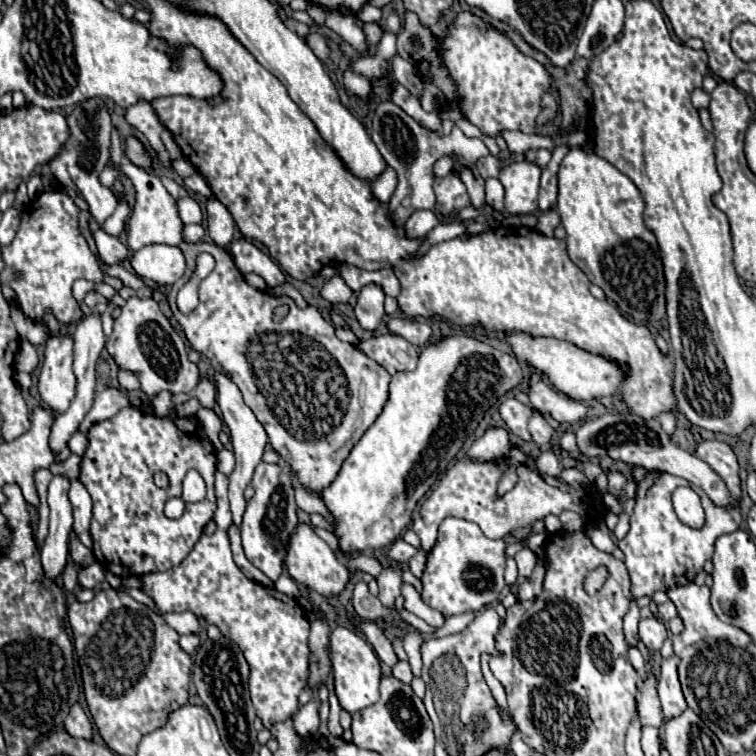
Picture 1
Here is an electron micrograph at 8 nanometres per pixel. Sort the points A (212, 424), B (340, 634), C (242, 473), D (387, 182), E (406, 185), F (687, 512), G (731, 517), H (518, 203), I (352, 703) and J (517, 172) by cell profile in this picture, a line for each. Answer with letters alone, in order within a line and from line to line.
A
B I
C
D
E
F
G
H J

